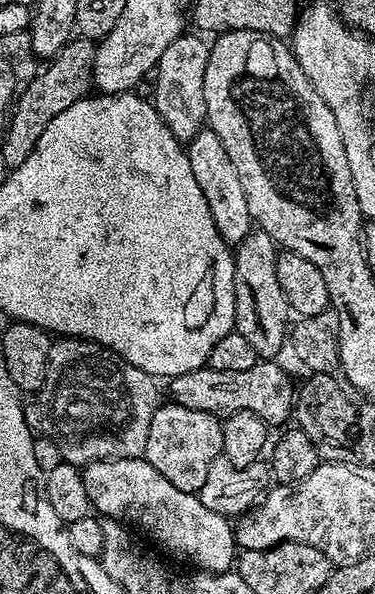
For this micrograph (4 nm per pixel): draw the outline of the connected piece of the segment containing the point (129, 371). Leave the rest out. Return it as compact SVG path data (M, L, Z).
M57 338L50 349L42 396L48 402L59 458L77 465L105 459L141 458L146 437L150 437L150 421L162 403L156 383L157 376L130 365L130 361L101 343Z

